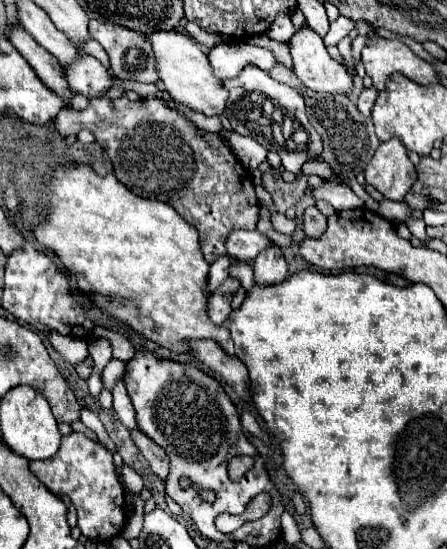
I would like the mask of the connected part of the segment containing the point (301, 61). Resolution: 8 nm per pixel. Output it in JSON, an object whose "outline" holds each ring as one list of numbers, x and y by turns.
{"outline":[[308,26,292,36,290,52,294,58,294,74,306,88,322,94,352,92,352,74,346,70,346,66,330,58,322,38,316,36]]}

